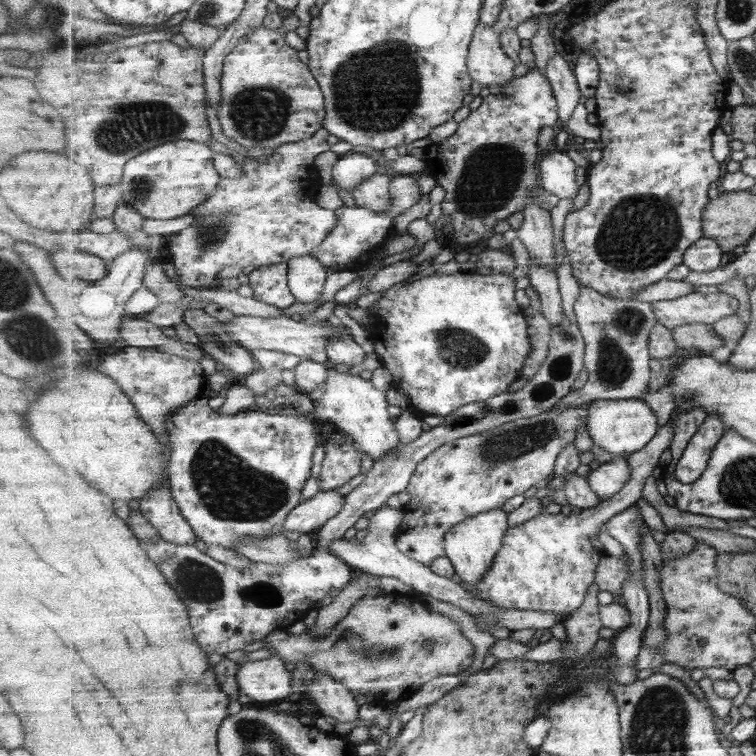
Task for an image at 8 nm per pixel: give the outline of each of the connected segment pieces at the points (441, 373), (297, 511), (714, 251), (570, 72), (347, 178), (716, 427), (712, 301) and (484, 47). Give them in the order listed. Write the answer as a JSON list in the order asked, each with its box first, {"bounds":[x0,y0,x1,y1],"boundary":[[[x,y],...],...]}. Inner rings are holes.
[{"bounds":[373,270,531,418],"boundary":[[[460,270],[453,274],[433,274],[423,279],[415,280],[412,283],[405,283],[405,285],[403,283],[396,284],[393,288],[383,292],[383,296],[375,301],[373,304],[377,308],[375,317],[383,324],[383,332],[379,336],[381,339],[375,340],[375,343],[373,343],[375,353],[381,365],[387,368],[393,378],[395,378],[393,386],[405,392],[410,398],[410,402],[414,406],[413,412],[420,416],[434,415],[447,418],[453,411],[457,411],[458,408],[466,404],[490,399],[507,392],[513,381],[521,377],[521,370],[525,366],[525,360],[531,354],[531,336],[529,336],[529,324],[525,320],[523,307],[519,306],[517,300],[515,300],[514,278],[515,273],[497,274],[492,272],[490,275],[483,275],[475,272],[461,272]]]},{"bounds":[281,490,345,535],"boundary":[[[337,490],[319,491],[290,512],[281,534],[290,530],[308,535],[318,532],[327,521],[335,518],[345,507],[345,496],[339,494]]]},{"bounds":[683,236,723,272],"boundary":[[[704,236],[684,252],[683,264],[695,272],[713,272],[722,267],[723,252],[716,240]]]},{"bounds":[545,54,581,122],"boundary":[[[556,54],[545,70],[547,79],[551,81],[551,87],[555,91],[555,98],[558,100],[559,118],[563,122],[571,120],[575,108],[581,104],[581,89],[575,77],[575,70],[571,64]]]},{"bounds":[332,153,381,196],"boundary":[[[349,153],[339,157],[333,166],[332,182],[353,196],[357,187],[381,171],[381,164],[365,153]]]},{"bounds":[676,416,726,484],"boundary":[[[708,416],[699,432],[691,438],[687,450],[677,462],[676,475],[679,482],[693,484],[705,473],[711,453],[725,435],[726,426],[719,416]]]},{"bounds":[652,292,739,330],"boundary":[[[696,292],[689,296],[652,303],[658,322],[673,330],[680,324],[715,324],[722,318],[735,315],[739,300],[729,294]]]},{"bounds":[468,23,516,89],"boundary":[[[480,23],[470,44],[468,68],[471,79],[483,89],[491,84],[512,81],[516,62],[503,50],[500,34]]]}]

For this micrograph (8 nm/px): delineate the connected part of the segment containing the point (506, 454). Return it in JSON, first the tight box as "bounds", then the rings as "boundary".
{"bounds":[396,403,590,567],"boundary":[[[583,403],[579,407],[563,407],[562,409],[552,409],[539,414],[532,418],[525,418],[521,420],[515,420],[511,423],[503,424],[491,431],[477,433],[475,435],[463,437],[457,439],[451,443],[441,446],[437,451],[433,452],[426,460],[416,468],[415,474],[412,476],[409,487],[406,489],[407,494],[411,496],[411,501],[405,506],[406,514],[404,515],[403,526],[399,528],[399,532],[396,536],[397,546],[402,550],[404,554],[407,554],[410,559],[421,562],[424,566],[430,567],[433,564],[433,560],[445,557],[444,536],[446,532],[453,528],[456,524],[462,523],[465,519],[477,516],[479,514],[489,512],[491,510],[503,508],[507,502],[514,497],[525,494],[529,488],[539,488],[547,481],[551,480],[554,475],[558,457],[563,453],[563,449],[567,448],[567,445],[575,442],[577,438],[577,432],[579,432],[579,426],[583,423],[588,423],[590,414],[590,403]]]}

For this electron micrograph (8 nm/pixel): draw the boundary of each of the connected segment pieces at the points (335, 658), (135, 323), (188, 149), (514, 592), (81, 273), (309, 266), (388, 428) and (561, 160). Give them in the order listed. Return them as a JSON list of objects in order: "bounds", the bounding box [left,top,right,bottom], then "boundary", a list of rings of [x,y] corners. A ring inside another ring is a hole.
[{"bounds":[265,594,475,706],"boundary":[[[405,594],[365,595],[327,636],[318,639],[309,628],[298,635],[291,635],[287,630],[279,629],[266,638],[265,646],[284,661],[307,660],[311,670],[324,672],[342,682],[354,694],[359,706],[369,704],[371,700],[375,700],[377,694],[397,692],[401,698],[409,698],[417,690],[421,690],[423,684],[431,682],[438,675],[459,674],[461,670],[467,670],[475,660],[475,646],[461,632],[459,624],[453,618],[441,612],[433,612],[426,604],[419,604],[411,598],[405,598]]]},{"bounds":[122,316,207,361],"boundary":[[[127,316],[122,324],[122,338],[139,348],[154,348],[175,356],[200,361],[207,356],[199,344],[183,342],[178,337],[165,336],[160,326],[144,318]]]},{"bounds":[119,140,223,221],"boundary":[[[176,140],[142,152],[126,164],[119,184],[123,201],[130,203],[131,208],[138,210],[146,219],[165,221],[193,214],[200,204],[207,202],[218,191],[219,183],[222,182],[223,176],[216,167],[214,155],[207,144],[192,140]]]},{"bounds":[475,419,673,615],"boundary":[[[673,419],[667,426],[660,428],[658,435],[646,448],[627,456],[631,465],[631,480],[615,497],[599,502],[593,509],[583,509],[579,515],[543,512],[529,522],[509,527],[489,573],[480,584],[475,584],[475,594],[503,608],[542,610],[566,615],[576,611],[585,602],[587,590],[595,582],[599,562],[604,557],[591,546],[591,534],[601,532],[601,526],[610,518],[641,500],[647,479],[657,470],[661,456],[665,450],[670,450],[671,443]]]},{"bounds":[48,250,110,282],"boundary":[[[54,250],[48,252],[50,254],[54,269],[57,274],[64,279],[86,280],[89,282],[97,282],[102,278],[105,278],[110,272],[109,262],[103,257],[92,255],[89,252],[81,252],[80,250]]]},{"bounds":[288,253,328,304],"boundary":[[[315,253],[291,259],[288,266],[288,283],[298,302],[311,304],[323,298],[328,270]]]},{"bounds":[314,363,402,462],"boundary":[[[327,363],[328,382],[319,403],[314,408],[315,419],[333,423],[337,431],[344,431],[357,442],[362,452],[369,455],[373,462],[379,461],[402,442],[395,430],[395,419],[389,414],[388,394],[383,390],[377,390],[369,379],[365,380],[358,374],[336,372],[333,364]]]},{"bounds":[538,148,579,198],"boundary":[[[554,148],[541,153],[538,169],[541,188],[559,198],[575,198],[579,194],[577,164],[567,156],[565,149]]]}]

